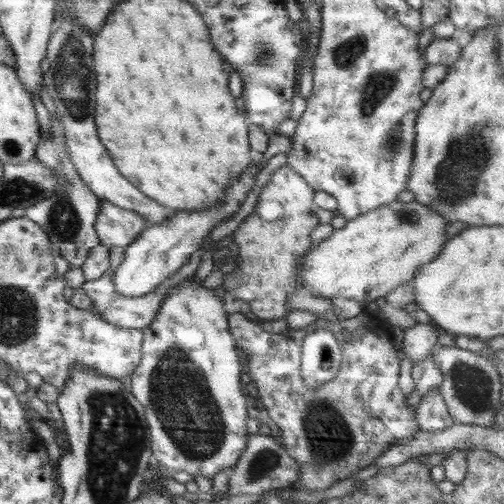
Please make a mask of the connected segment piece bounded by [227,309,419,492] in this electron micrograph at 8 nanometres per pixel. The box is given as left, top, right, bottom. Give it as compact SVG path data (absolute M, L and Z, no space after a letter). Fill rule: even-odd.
M364 309L357 316L341 321L317 319L301 329L288 328L282 334L264 331L259 322L251 321L242 312L229 312L227 319L236 347L247 353L248 363L244 371L251 376L252 382L256 382L260 400L268 410L268 416L280 429L283 449L300 467L302 480L298 488L308 492L322 492L334 482L355 475L362 468L373 464L386 449L407 441L419 431L417 408L413 409L408 405L407 398L398 386L401 361L397 357L398 350L389 340L388 326L375 313ZM316 329L328 329L334 334L342 357L336 376L318 390L310 390L301 375L301 351L304 338ZM342 329L350 332L349 340L342 335Z

